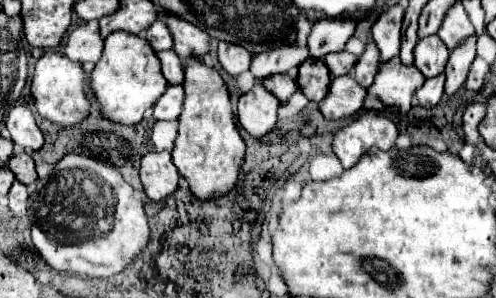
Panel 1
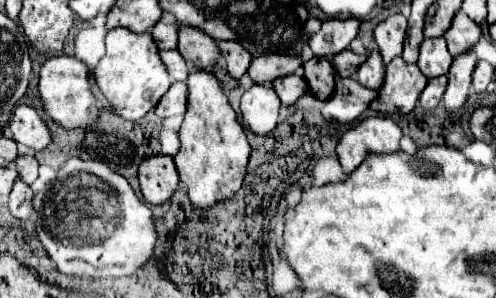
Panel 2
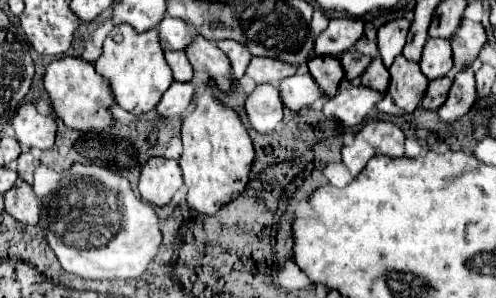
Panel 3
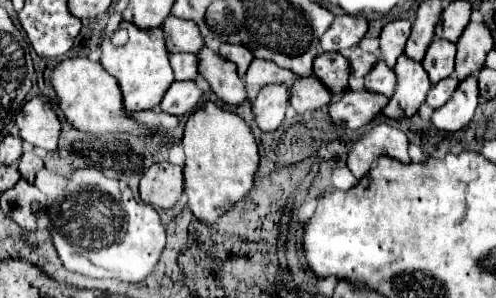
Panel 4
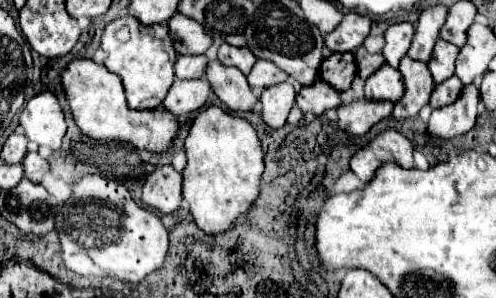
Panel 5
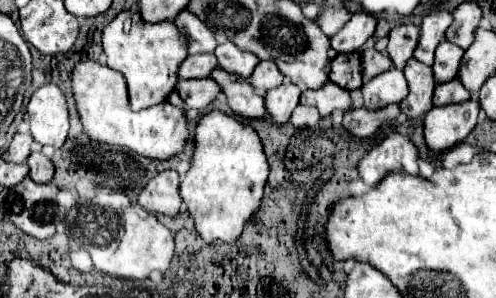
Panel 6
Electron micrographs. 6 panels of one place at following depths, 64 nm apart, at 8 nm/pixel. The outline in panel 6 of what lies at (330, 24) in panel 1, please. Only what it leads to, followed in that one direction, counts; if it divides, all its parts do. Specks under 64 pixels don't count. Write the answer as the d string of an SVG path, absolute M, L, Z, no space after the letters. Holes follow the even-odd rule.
M358 12L344 24L344 28L336 36L330 38L332 48L340 54L358 52L364 46L364 42L374 36L374 30L376 30L376 16L368 12Z

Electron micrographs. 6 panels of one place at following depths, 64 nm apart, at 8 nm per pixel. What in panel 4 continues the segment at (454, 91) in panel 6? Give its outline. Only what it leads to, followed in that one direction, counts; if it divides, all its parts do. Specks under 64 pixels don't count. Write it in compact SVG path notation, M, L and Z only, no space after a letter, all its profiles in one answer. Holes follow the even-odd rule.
M444 78L444 80L440 80L436 86L432 86L432 90L428 92L428 98L426 98L426 104L430 106L430 108L440 108L442 104L446 104L450 98L452 98L452 94L454 94L454 90L458 88L458 84L460 84L460 80L458 78Z

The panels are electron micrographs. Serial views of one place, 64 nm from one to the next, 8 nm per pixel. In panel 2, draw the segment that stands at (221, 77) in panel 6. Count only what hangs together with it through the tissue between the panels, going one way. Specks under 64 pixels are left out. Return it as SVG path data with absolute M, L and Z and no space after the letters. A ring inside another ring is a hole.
M180 28L178 50L194 70L210 70L220 62L218 44L204 32L196 32L196 28Z

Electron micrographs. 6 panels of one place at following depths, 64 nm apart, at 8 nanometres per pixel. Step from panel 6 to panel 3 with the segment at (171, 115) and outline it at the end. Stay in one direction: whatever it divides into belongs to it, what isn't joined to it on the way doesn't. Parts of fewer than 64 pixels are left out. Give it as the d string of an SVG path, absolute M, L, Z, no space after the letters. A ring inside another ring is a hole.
M66 56L54 60L44 74L44 88L50 94L54 112L64 120L68 128L74 130L106 130L112 126L110 108L116 104L110 84L104 76L100 76L92 62L86 62L78 56Z

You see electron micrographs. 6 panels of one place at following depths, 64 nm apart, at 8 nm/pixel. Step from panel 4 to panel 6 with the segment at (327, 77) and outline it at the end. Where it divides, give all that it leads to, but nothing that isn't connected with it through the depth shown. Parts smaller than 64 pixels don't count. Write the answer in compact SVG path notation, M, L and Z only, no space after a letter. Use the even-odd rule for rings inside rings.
M360 52L338 54L332 60L330 80L348 90L362 88L362 56L360 56Z

